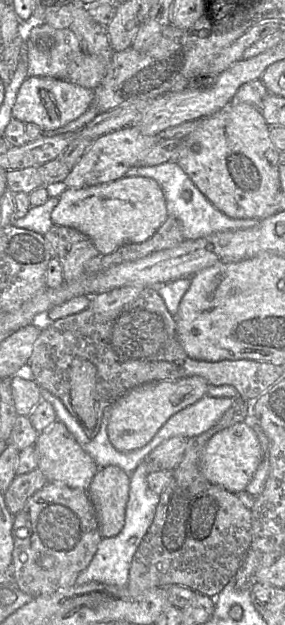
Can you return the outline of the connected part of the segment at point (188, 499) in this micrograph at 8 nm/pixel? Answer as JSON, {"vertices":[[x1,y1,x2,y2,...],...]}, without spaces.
{"vertices":[[237,396,231,407,214,426,200,435,187,438,184,456,172,471,172,477,167,487,160,494,153,523,133,556,127,584,132,593,139,594,152,588,180,585,190,588,196,593,214,598,236,576,251,546,251,510,239,500,235,493,208,481,201,470,200,459,206,443,213,435,236,423,247,420,247,416,248,402]]}

